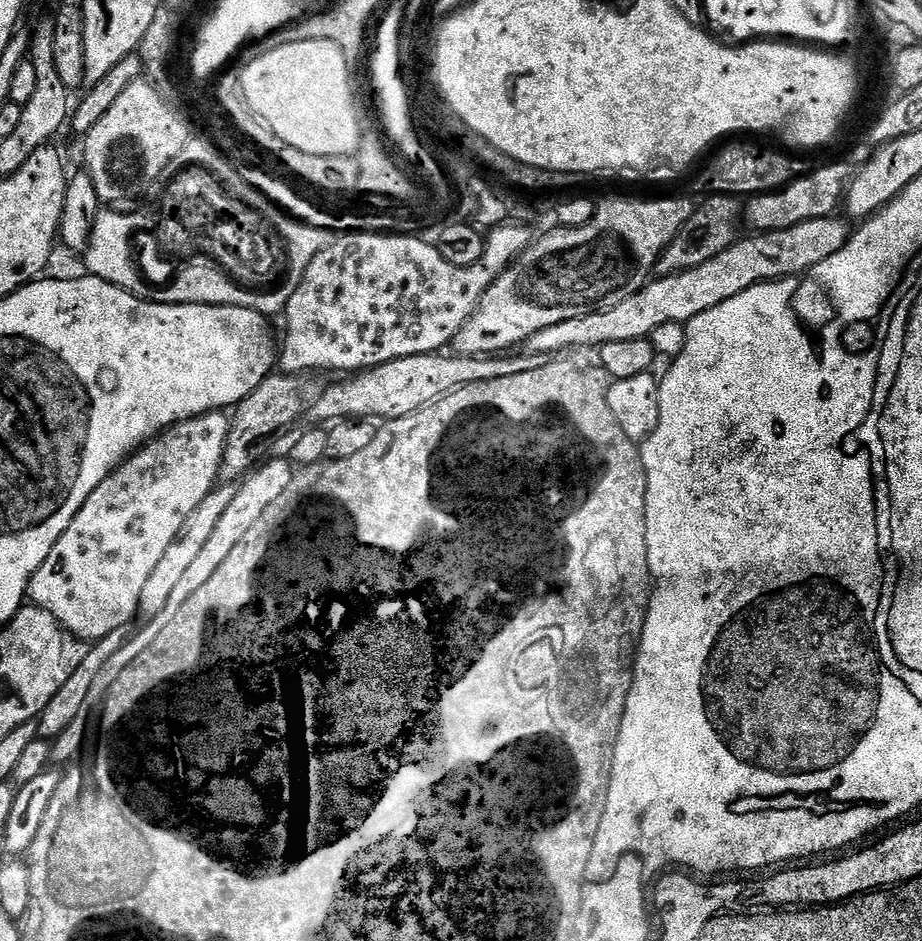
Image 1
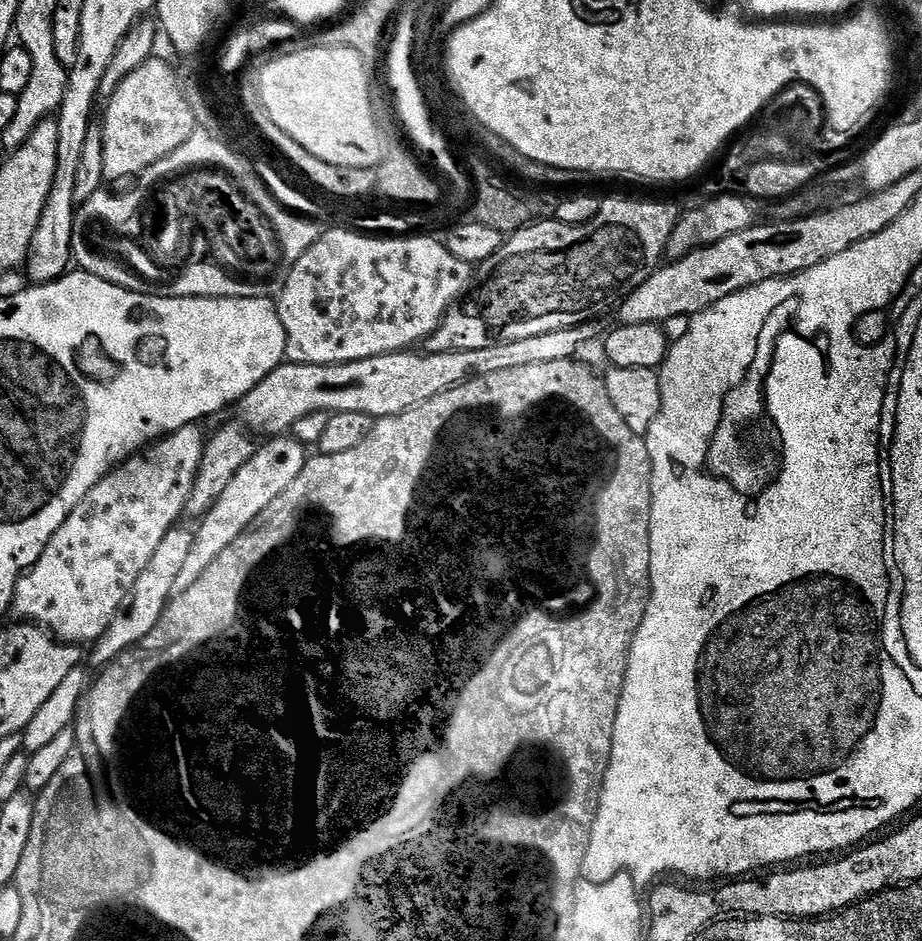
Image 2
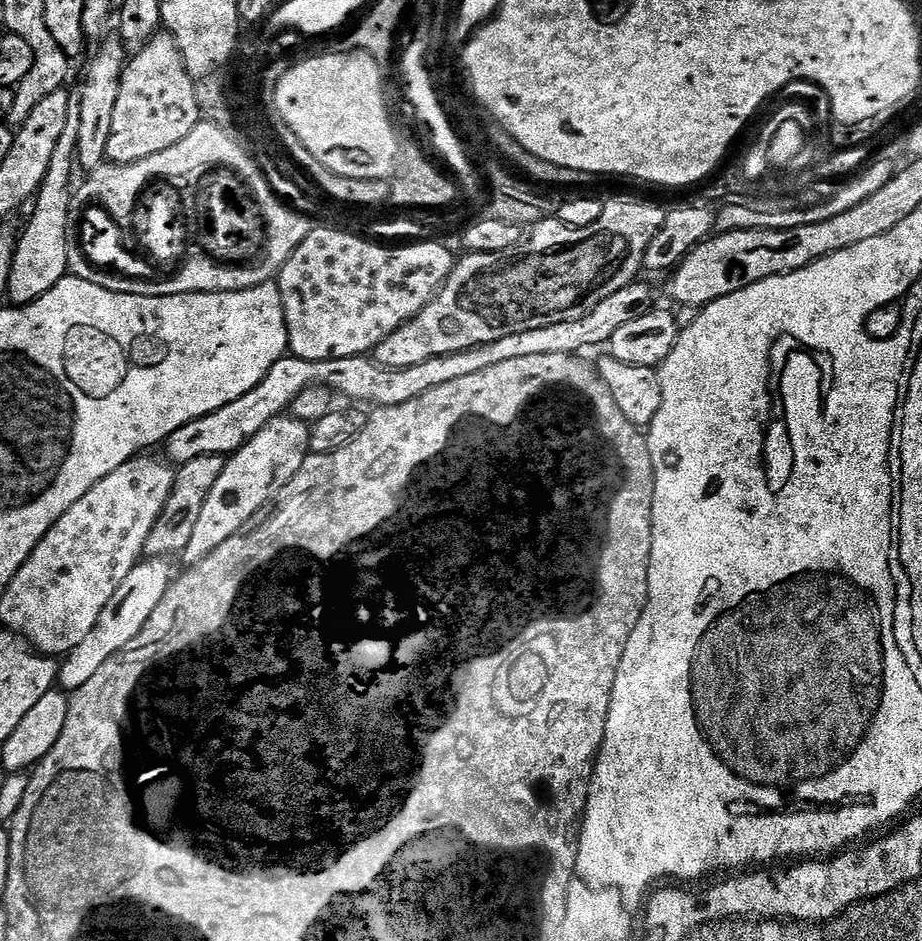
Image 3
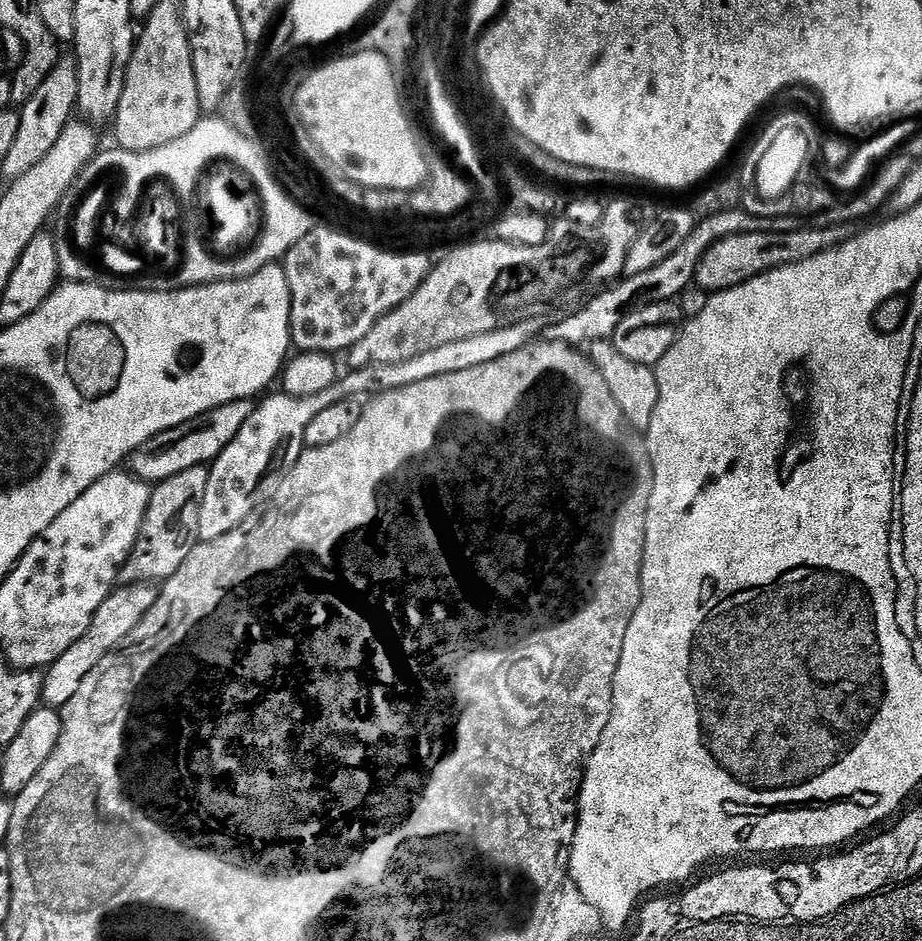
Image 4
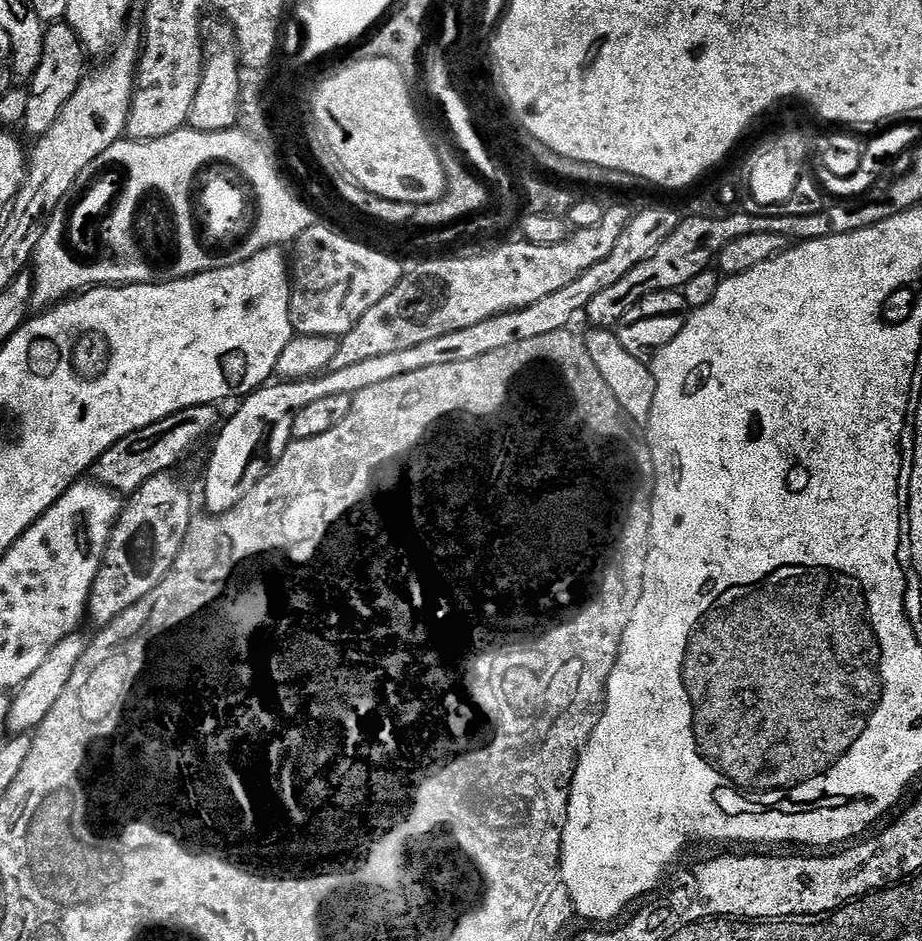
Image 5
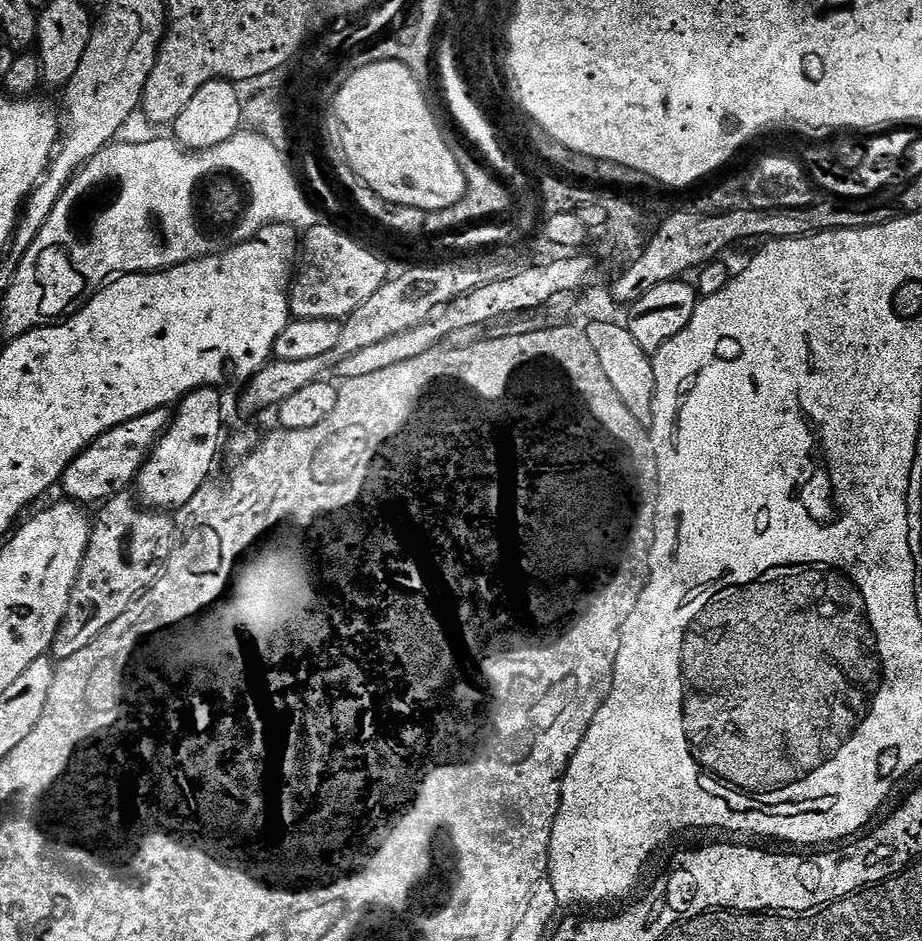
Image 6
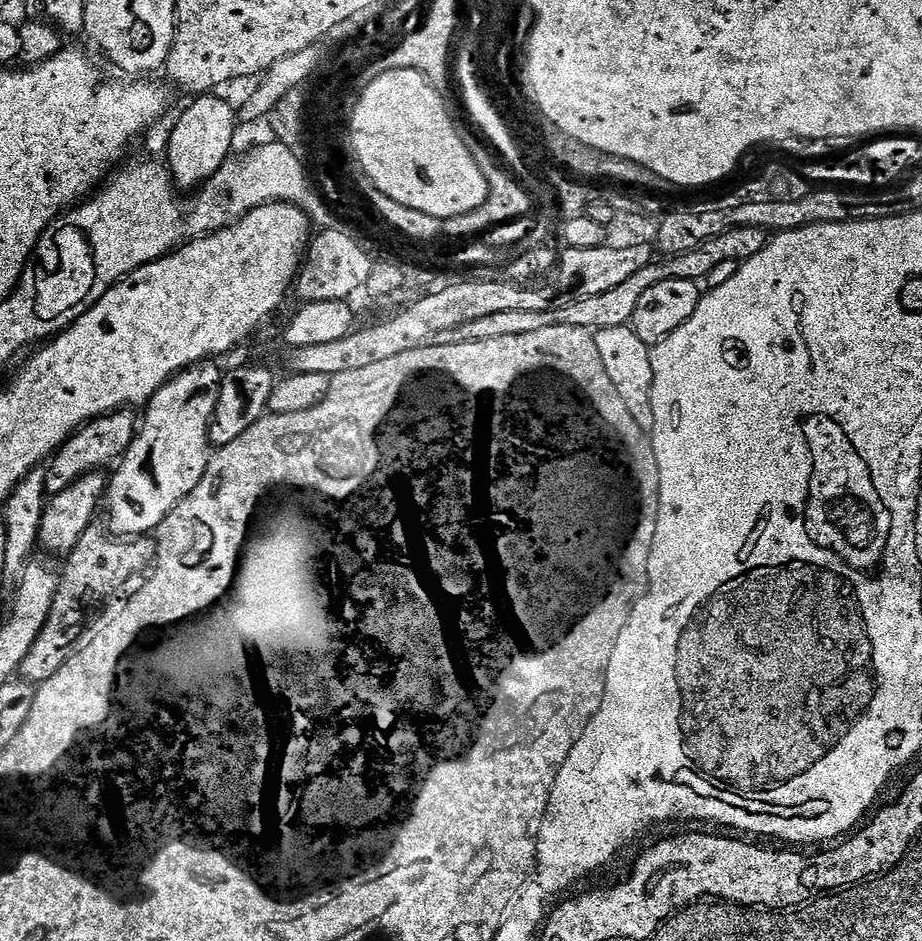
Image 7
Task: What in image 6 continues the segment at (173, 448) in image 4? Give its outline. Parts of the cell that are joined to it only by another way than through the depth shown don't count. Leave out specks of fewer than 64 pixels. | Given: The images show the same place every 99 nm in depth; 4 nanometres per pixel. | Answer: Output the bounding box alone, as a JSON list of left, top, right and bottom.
[59,408,170,505]

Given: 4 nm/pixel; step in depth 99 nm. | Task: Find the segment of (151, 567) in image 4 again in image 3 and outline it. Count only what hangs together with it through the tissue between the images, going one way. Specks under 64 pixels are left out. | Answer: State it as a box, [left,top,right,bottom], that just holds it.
[144,455,226,558]

